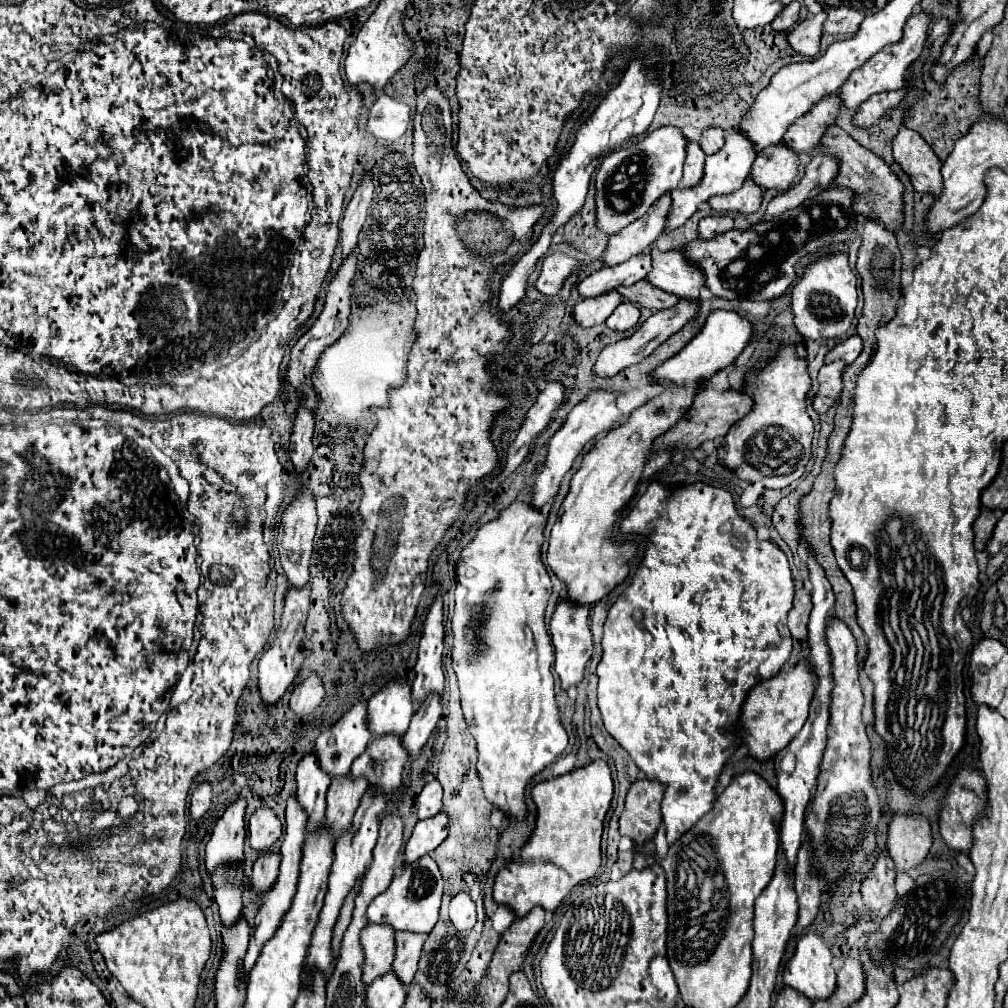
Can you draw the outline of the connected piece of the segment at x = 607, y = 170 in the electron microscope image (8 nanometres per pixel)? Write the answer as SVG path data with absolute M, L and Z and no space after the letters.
M660 127L652 133L648 133L640 143L616 149L612 153L608 153L602 163L600 169L596 173L596 225L598 229L602 229L604 233L616 233L620 229L624 229L626 225L630 225L632 221L636 221L638 217L642 217L650 205L654 205L654 201L666 193L666 191L674 191L682 179L682 165L686 159L686 147L688 147L688 139L684 137L684 133L678 127Z

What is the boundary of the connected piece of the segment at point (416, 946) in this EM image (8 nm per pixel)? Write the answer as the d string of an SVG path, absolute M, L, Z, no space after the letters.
M396 931L396 959L392 963L392 969L396 971L398 977L402 977L404 985L410 985L416 975L418 959L426 939L428 939L426 933Z

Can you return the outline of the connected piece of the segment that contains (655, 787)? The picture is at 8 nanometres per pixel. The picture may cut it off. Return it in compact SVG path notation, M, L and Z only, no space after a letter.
M648 779L636 781L626 795L626 809L620 815L620 835L630 837L636 845L650 841L662 823L662 799L664 785Z

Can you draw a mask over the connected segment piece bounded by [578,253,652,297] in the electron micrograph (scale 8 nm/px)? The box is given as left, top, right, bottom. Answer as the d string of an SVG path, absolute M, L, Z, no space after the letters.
M638 253L620 265L602 267L600 271L594 271L592 275L584 277L578 283L578 291L582 297L596 297L620 285L638 283L650 273L650 269L652 269L650 253Z

